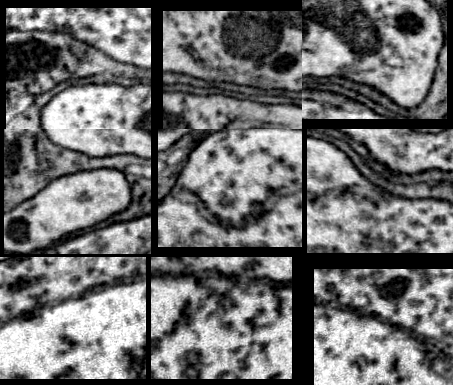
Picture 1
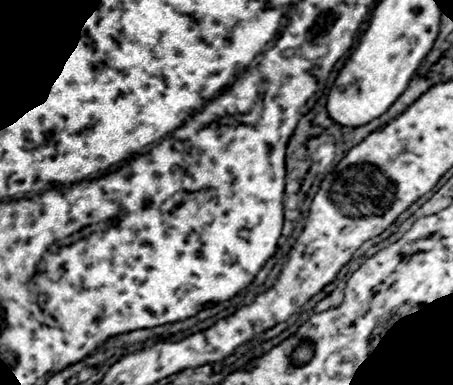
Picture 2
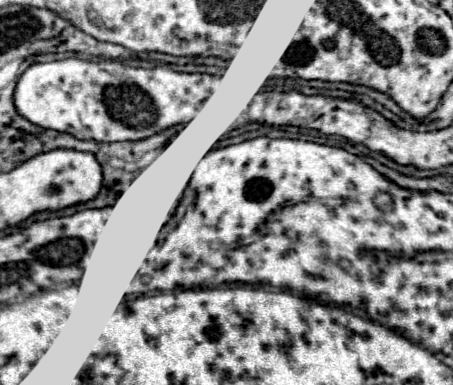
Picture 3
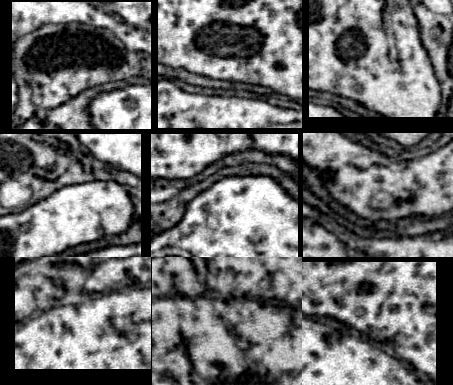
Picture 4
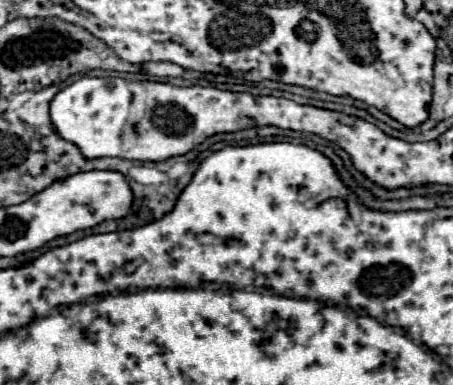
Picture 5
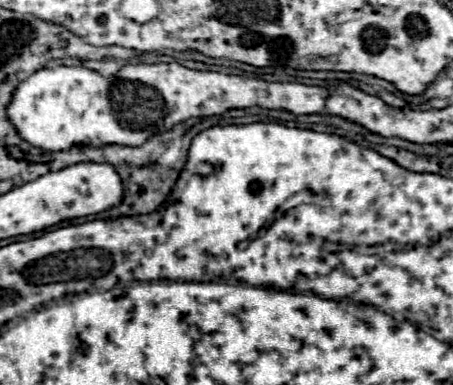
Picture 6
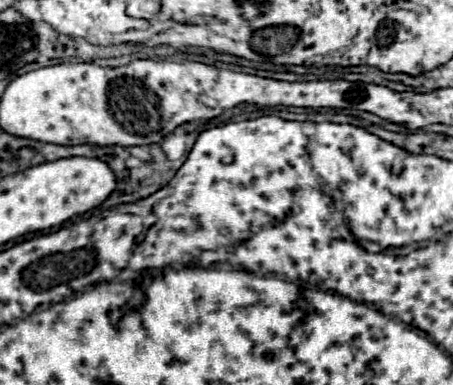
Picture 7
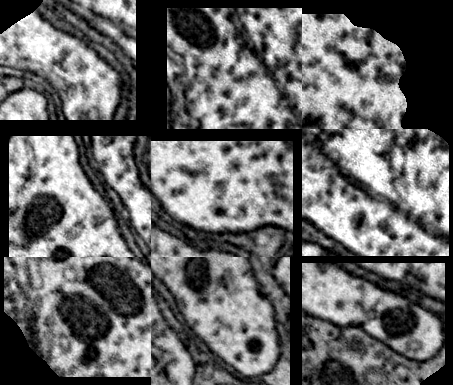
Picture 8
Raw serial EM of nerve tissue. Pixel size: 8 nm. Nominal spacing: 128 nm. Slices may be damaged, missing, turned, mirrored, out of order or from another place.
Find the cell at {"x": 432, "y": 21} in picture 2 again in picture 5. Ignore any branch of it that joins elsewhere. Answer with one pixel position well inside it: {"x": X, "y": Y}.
{"x": 85, "y": 200}

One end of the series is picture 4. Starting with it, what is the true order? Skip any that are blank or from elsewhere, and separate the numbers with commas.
4, 8, 5, 1, 3, 6, 7, 2

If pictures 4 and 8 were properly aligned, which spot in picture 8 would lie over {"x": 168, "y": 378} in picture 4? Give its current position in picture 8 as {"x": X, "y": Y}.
{"x": 390, "y": 117}

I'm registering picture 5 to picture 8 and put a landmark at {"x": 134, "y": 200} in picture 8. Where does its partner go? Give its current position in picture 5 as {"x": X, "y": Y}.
{"x": 297, "y": 121}

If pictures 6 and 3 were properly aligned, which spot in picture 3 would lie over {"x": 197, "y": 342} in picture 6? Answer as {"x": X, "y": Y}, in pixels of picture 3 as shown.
{"x": 212, "y": 349}

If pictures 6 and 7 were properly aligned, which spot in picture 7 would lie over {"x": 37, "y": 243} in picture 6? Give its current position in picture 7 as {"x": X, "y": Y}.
{"x": 39, "y": 245}

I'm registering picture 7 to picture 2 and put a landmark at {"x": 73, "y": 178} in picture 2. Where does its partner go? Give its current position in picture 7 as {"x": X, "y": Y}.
{"x": 343, "y": 299}

